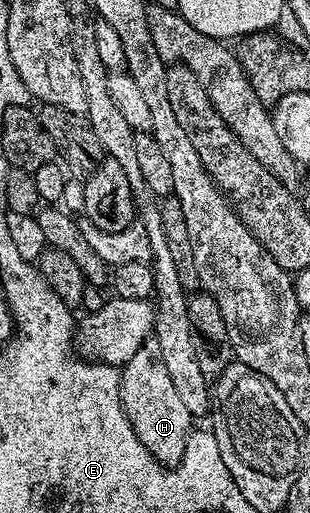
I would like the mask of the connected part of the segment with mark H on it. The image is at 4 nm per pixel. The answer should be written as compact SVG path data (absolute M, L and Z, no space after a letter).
M155 339L145 341L139 351L131 355L120 374L121 406L139 443L151 451L159 464L166 467L180 465L195 418L187 411L179 391L175 391L175 383L171 383L171 374L163 364L163 351L159 351L159 343Z

